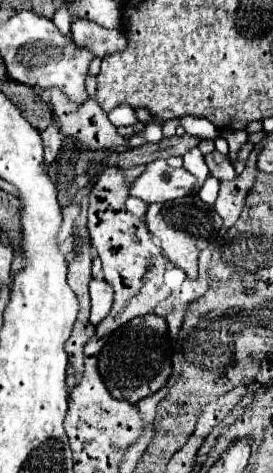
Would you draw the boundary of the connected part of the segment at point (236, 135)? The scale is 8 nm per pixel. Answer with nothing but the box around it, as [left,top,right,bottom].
[222,130,248,164]

